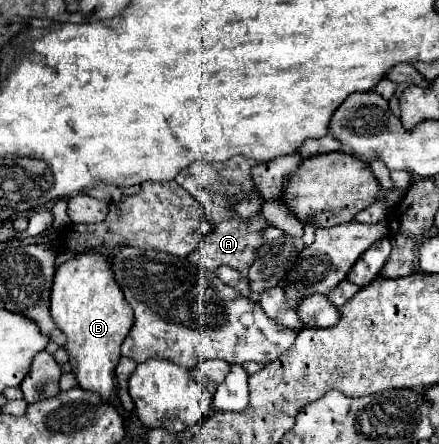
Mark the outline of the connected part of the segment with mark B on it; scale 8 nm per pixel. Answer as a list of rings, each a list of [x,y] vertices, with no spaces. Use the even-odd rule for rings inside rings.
[[[82,253],[56,269],[50,293],[50,315],[66,335],[64,349],[70,357],[78,387],[102,395],[102,401],[110,401],[114,395],[114,369],[120,361],[120,345],[134,323],[134,313],[116,285],[106,257]]]

